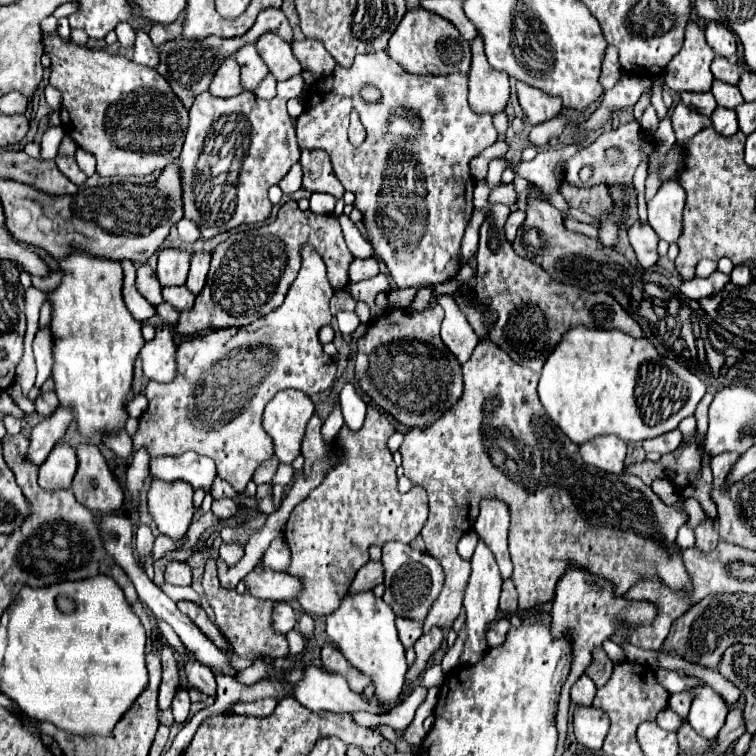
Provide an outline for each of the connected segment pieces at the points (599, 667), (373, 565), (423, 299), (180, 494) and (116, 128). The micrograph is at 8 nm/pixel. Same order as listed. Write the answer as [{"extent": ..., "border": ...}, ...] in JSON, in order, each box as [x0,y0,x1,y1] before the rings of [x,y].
[{"extent":[586,650,614,688],"border":[[[598,650],[598,652],[594,652],[592,664],[586,668],[586,674],[594,680],[594,684],[596,684],[598,688],[602,688],[602,686],[608,682],[610,674],[612,674],[612,668],[614,668],[614,664],[612,664],[612,660],[606,656],[606,652],[604,652],[604,650]]]},{"extent":[348,562,384,594],"border":[[[368,562],[358,570],[348,594],[372,590],[376,584],[382,584],[382,578],[384,578],[384,570],[380,568],[380,562]]]},{"extent":[412,285,434,311],"border":[[[432,285],[430,287],[427,287],[426,289],[422,288],[418,291],[412,302],[414,309],[416,309],[417,311],[423,311],[428,308],[430,299],[433,296],[433,288],[434,286]]]},{"extent":[148,480,194,540],"border":[[[152,480],[152,488],[148,490],[148,510],[160,530],[160,534],[172,538],[172,540],[180,540],[194,516],[194,504],[192,504],[192,494],[194,488],[188,482],[176,482],[176,484],[164,484],[162,480]]]},{"extent":[42,32,188,176],"border":[[[58,32],[44,36],[42,42],[52,58],[50,84],[62,92],[62,128],[80,148],[96,158],[96,172],[100,176],[148,176],[152,172],[162,172],[168,164],[178,160],[184,132],[188,130],[188,110],[156,70],[138,66],[118,54],[112,56],[104,50],[88,50],[72,42],[66,44],[60,40]]]}]

